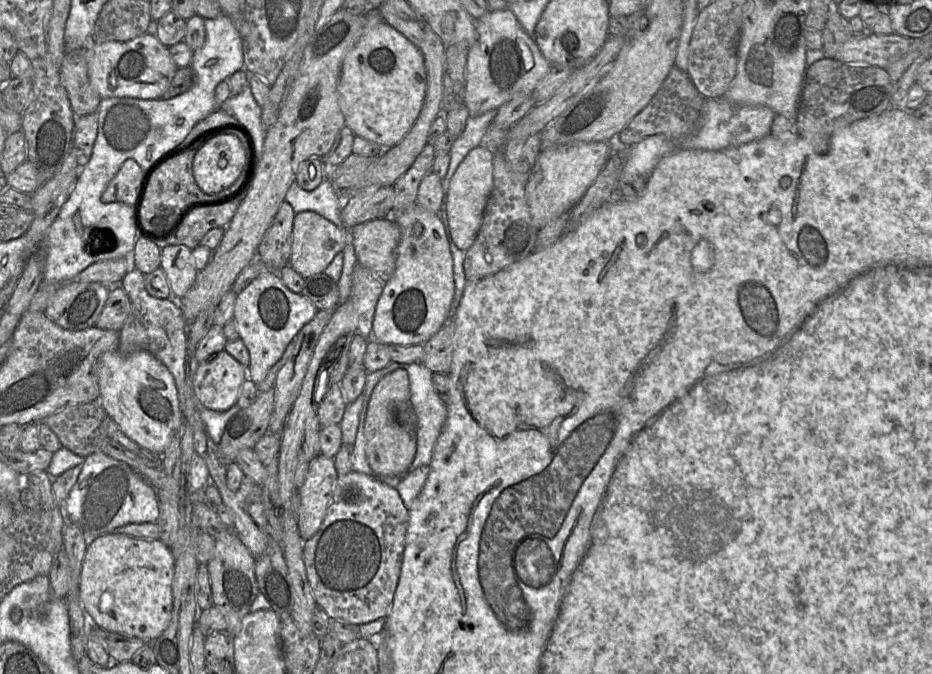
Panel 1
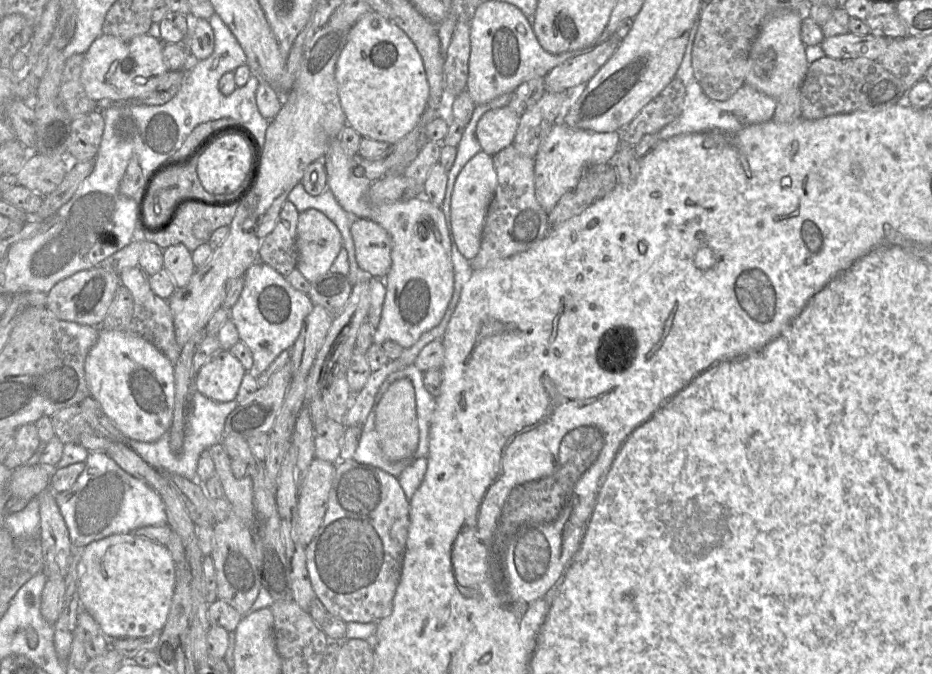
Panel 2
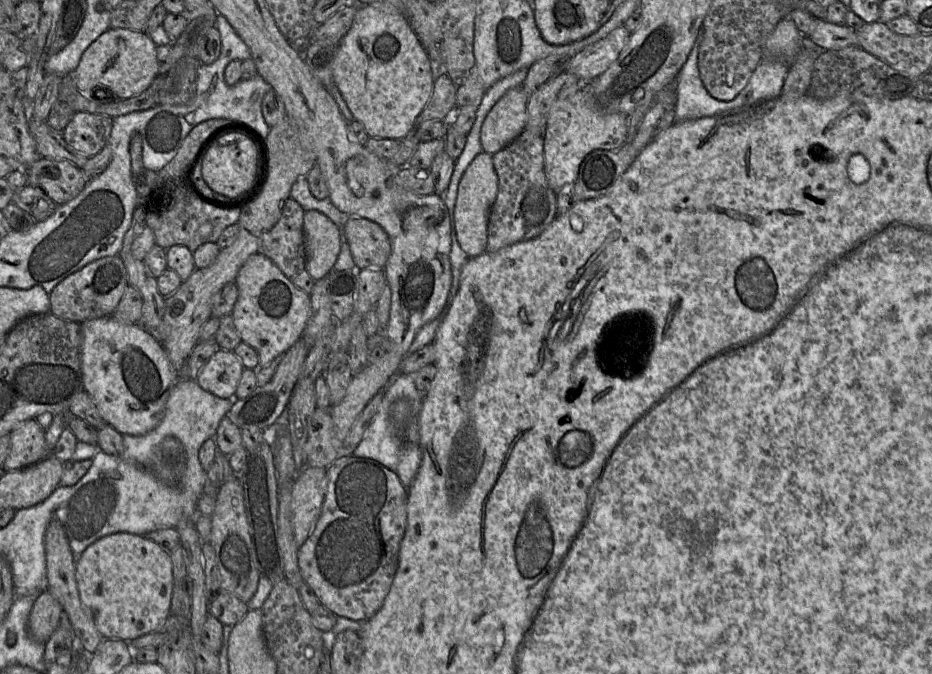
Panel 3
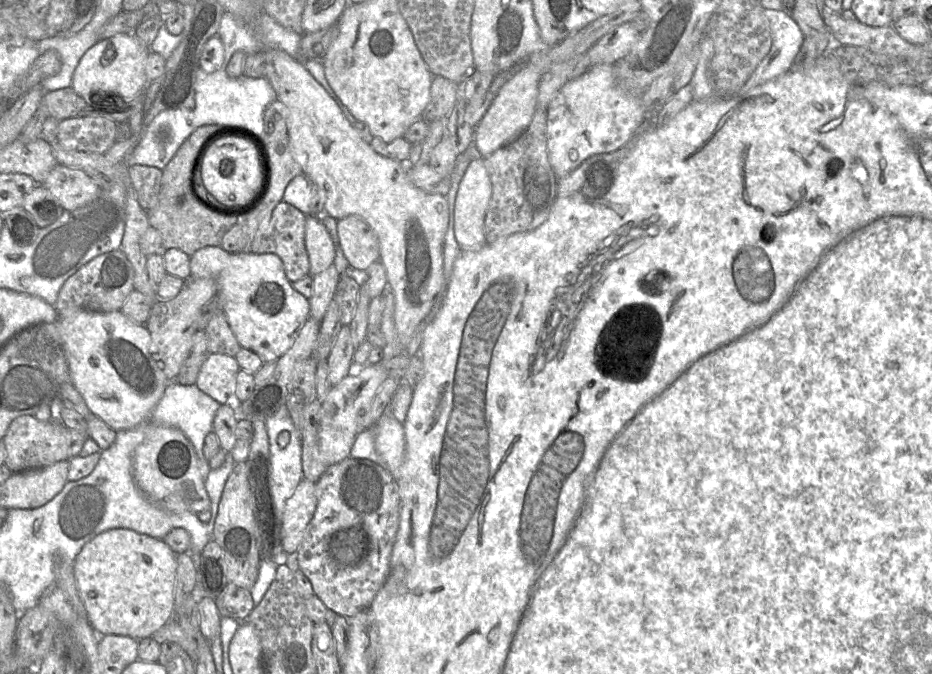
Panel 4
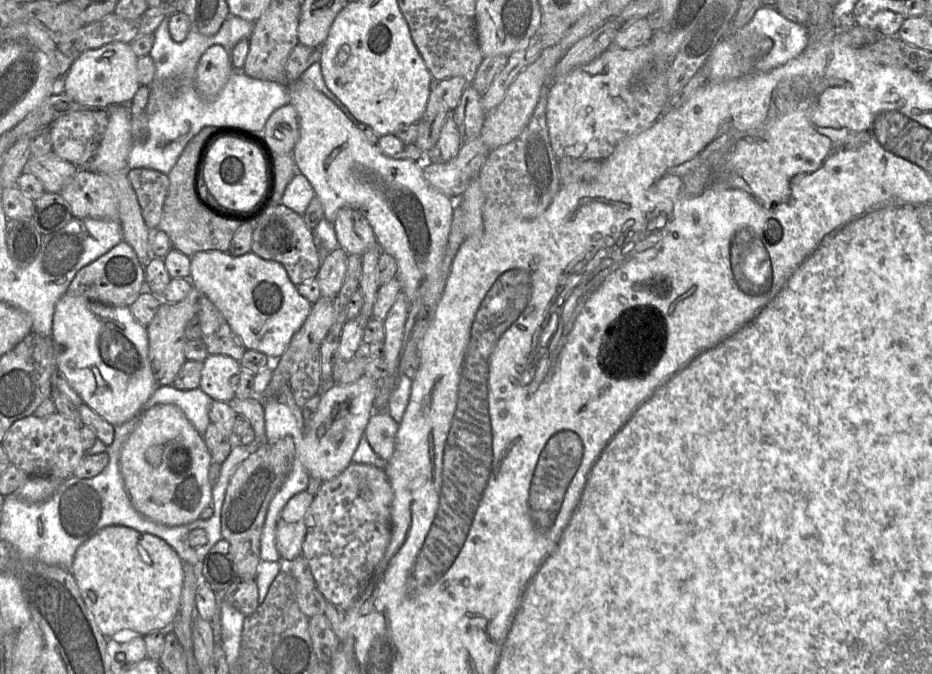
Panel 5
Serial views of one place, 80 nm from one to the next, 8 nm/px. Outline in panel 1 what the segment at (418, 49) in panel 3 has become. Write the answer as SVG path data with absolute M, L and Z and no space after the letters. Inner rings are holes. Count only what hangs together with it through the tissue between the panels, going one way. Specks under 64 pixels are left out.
M385 20L366 27L365 32L343 60L338 81L338 100L345 124L355 137L390 149L399 144L417 121L427 92L427 71L422 52Z

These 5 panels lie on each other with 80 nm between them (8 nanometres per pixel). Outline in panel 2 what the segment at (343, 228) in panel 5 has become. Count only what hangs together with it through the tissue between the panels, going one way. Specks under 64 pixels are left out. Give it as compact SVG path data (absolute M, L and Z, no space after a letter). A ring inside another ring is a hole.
M353 219L351 234L356 260L365 276L384 279L392 266L393 243L389 233L368 219Z

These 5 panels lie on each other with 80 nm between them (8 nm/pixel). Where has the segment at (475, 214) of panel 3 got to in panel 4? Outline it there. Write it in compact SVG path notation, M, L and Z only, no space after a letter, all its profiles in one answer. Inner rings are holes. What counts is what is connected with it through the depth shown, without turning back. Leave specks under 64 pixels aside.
M483 157L468 166L460 183L455 204L455 236L462 251L484 247L485 216L492 195L492 185Z

